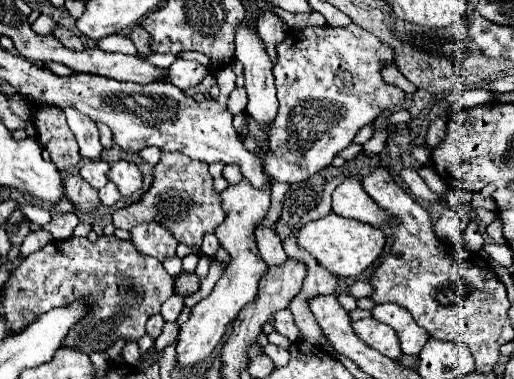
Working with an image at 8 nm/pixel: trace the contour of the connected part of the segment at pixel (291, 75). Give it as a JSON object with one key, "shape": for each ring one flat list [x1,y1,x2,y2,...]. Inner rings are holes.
{"shape":[[350,23,348,27,306,27,300,31,290,29,282,43,276,45,276,63,274,63,274,77,276,77,276,91,278,91,278,115,276,119,264,129,256,119,248,113,240,113,234,117,234,127,240,135,244,147,252,153,262,153,266,173,282,183,298,183,308,179,310,175,330,167,334,157,346,149,356,131,366,123,374,121,384,109,392,109,404,101,404,91,386,85,380,77,380,63,394,63,394,53,380,43,372,33,364,31,362,27]]}

